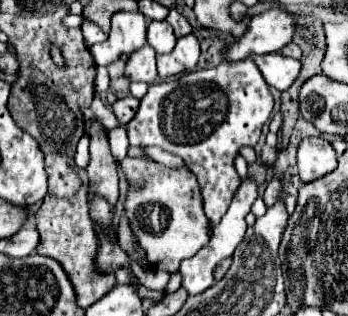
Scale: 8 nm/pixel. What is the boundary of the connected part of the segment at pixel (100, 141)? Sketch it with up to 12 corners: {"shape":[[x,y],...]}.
{"shape":[[91,123],[89,193],[111,205],[119,197],[117,161],[105,127]]}

